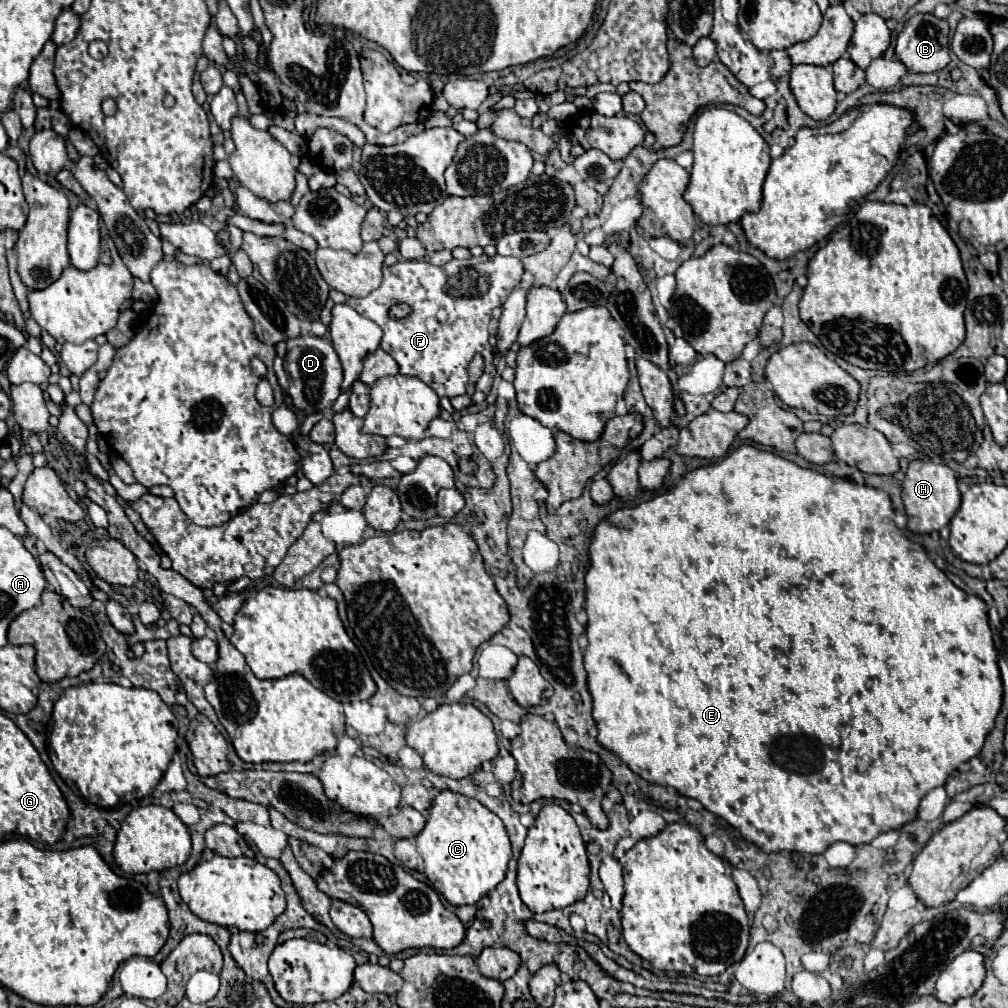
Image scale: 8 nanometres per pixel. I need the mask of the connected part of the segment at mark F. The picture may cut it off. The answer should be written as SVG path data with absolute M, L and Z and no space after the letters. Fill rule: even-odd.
M491 256L491 258L467 258L467 260L451 260L447 262L447 274L443 268L429 264L427 260L401 260L395 266L383 266L383 284L373 290L369 296L363 298L349 298L347 304L363 314L365 318L373 320L375 324L381 326L383 338L381 338L381 348L393 356L393 360L399 366L399 372L405 376L417 376L423 380L429 388L437 392L437 396L447 396L455 398L465 394L467 386L467 366L473 358L475 352L479 352L485 358L485 370L483 376L475 384L475 394L473 394L473 404L479 404L485 400L485 396L491 390L493 378L495 378L495 366L493 366L493 350L489 346L489 332L487 326L491 322L491 310L501 306L509 292L519 284L523 276L523 264L515 256ZM395 304L407 304L413 312L401 320L389 318L389 308Z

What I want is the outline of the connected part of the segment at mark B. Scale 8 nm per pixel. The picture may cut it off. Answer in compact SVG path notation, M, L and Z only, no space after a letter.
M915 14L907 20L905 28L897 36L897 58L909 72L939 72L949 64L949 24L933 14Z

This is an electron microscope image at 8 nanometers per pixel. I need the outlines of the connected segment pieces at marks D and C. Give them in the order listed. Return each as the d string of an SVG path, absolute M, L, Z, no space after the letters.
M297 336L287 340L287 346L293 346L291 350L287 350L285 356L285 370L291 376L287 392L293 400L293 406L303 410L305 414L323 412L331 408L331 404L341 394L341 382L343 382L343 368L331 342L327 338L317 338L317 336Z
M445 790L435 798L427 826L417 836L417 852L423 858L423 874L429 882L449 904L465 906L477 904L505 878L507 862L511 858L511 842L503 822L481 802Z

